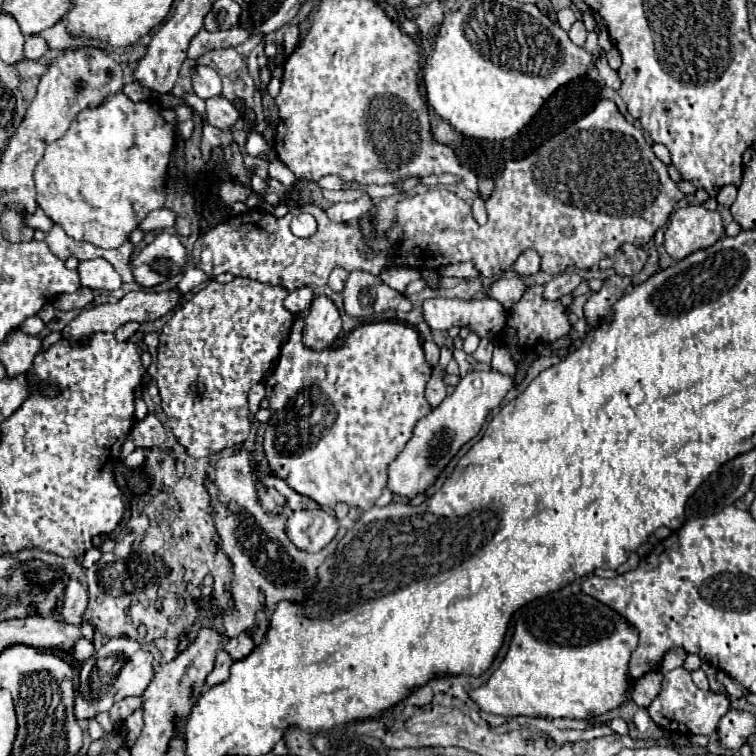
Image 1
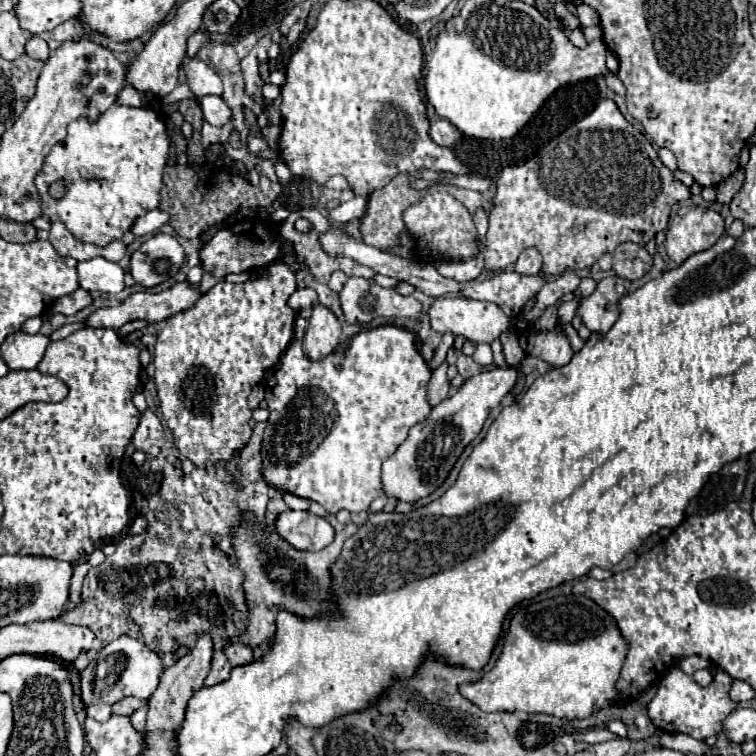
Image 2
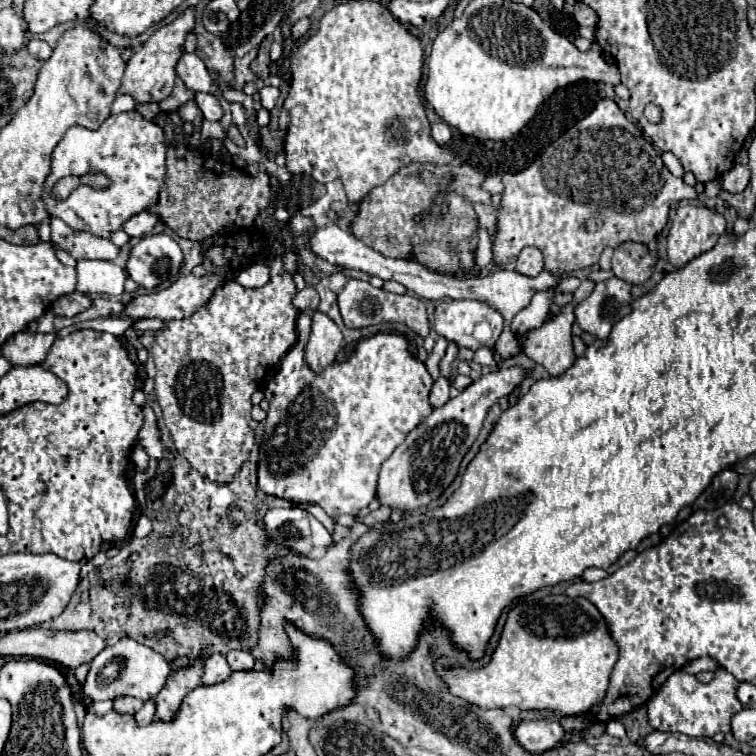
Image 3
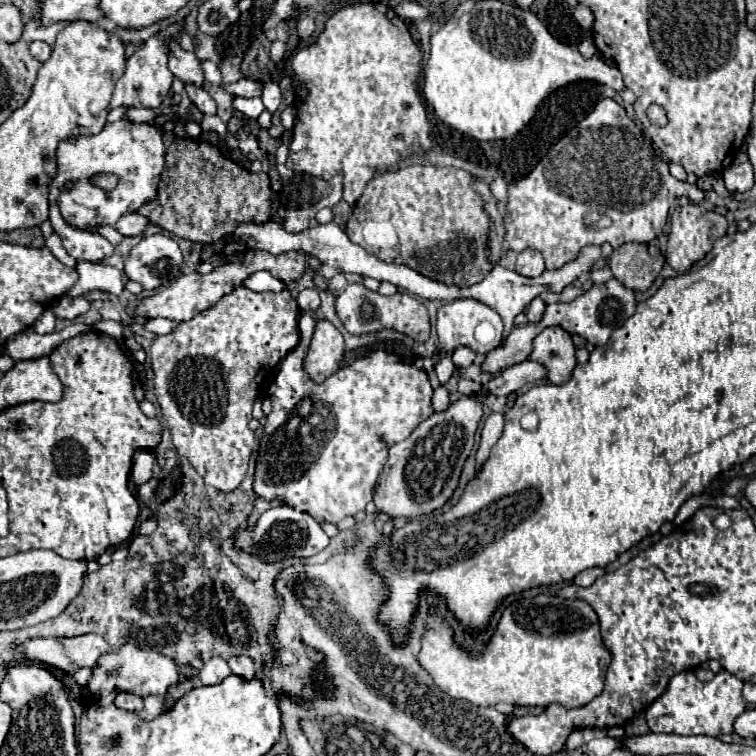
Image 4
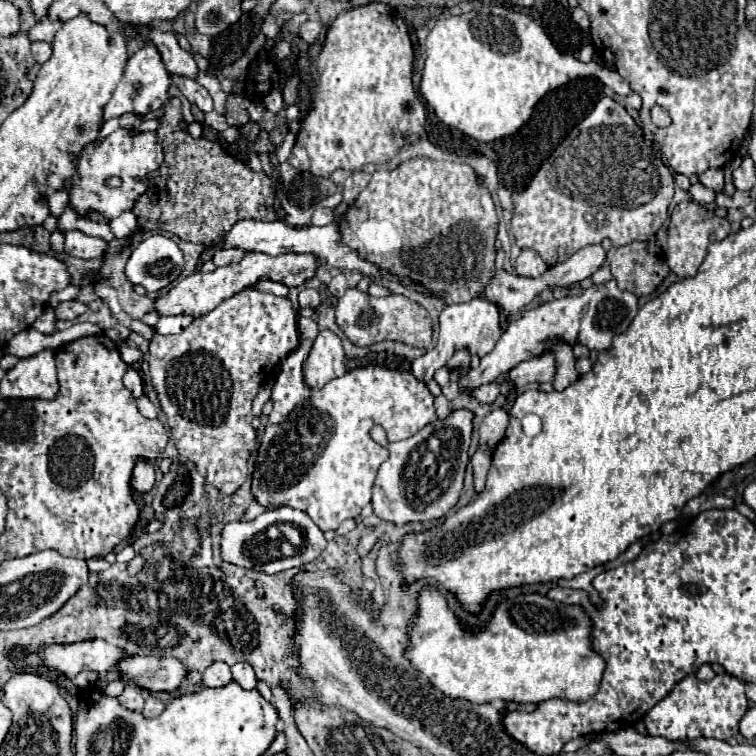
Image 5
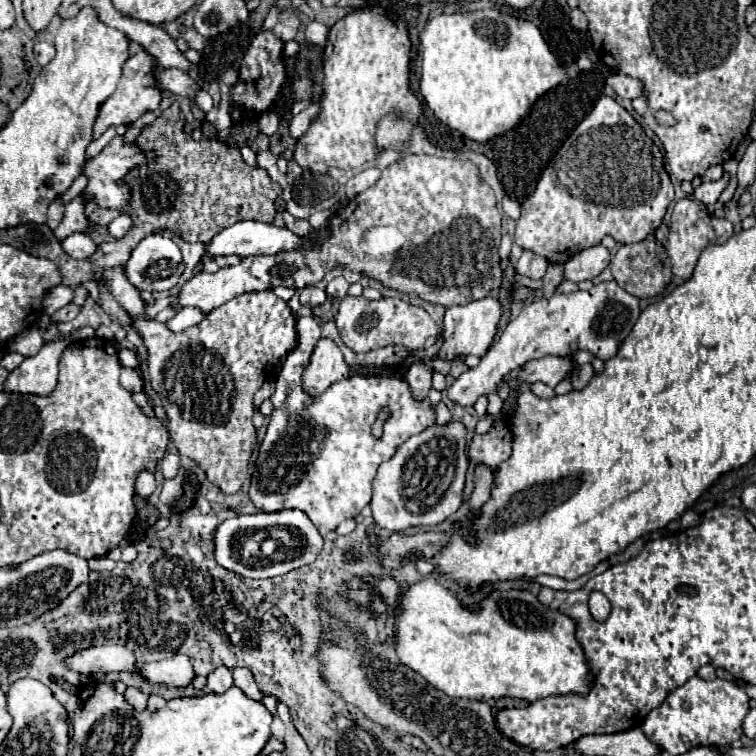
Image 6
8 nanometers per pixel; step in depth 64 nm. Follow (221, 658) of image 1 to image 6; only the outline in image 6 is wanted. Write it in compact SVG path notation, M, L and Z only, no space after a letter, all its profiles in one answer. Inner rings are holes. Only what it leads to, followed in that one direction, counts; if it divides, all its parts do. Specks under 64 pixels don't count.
M224 666L216 668L210 676L208 676L208 684L206 684L206 692L226 692L228 688L232 688L234 682L232 682L232 672Z

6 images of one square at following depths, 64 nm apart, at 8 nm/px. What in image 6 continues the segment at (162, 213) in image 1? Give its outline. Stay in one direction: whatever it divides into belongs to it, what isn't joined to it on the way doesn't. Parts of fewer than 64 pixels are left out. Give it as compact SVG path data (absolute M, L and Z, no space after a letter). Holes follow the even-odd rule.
M120 214L118 218L114 218L114 220L108 224L108 232L110 232L110 236L112 236L112 238L120 240L120 238L128 232L128 228L130 228L130 226L132 226L130 216L128 216L128 214Z

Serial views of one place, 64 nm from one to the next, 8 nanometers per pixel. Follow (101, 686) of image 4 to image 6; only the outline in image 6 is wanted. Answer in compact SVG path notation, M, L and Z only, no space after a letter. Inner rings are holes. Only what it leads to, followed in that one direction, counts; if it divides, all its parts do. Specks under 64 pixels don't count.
M172 656L162 662L152 662L144 664L140 672L150 680L150 682L162 682L166 686L188 686L194 680L194 668L192 660L188 656Z

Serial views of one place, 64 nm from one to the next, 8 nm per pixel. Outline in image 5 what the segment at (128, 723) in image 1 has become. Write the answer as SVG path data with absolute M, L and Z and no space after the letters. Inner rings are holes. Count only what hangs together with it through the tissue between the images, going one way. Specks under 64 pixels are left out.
M150 696L148 700L146 700L146 704L144 704L144 710L142 710L142 714L144 716L148 716L148 718L154 718L154 716L158 716L162 710L164 710L164 702L162 700L158 700L158 698L154 698L154 696Z

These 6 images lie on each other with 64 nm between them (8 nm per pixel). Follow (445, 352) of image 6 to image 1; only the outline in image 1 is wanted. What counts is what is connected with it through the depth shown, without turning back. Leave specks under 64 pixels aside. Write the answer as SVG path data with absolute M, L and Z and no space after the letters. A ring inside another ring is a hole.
M432 298L424 302L424 318L432 330L450 330L454 326L468 328L470 332L478 334L480 338L494 338L502 332L506 324L506 314L500 302L496 300L458 300L458 298Z

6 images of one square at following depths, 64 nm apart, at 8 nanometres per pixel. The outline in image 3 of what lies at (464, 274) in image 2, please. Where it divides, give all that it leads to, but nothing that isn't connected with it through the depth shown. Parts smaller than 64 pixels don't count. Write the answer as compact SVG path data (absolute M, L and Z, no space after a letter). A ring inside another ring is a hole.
M480 228L480 242L476 250L476 268L486 268L492 262L492 242L484 228Z

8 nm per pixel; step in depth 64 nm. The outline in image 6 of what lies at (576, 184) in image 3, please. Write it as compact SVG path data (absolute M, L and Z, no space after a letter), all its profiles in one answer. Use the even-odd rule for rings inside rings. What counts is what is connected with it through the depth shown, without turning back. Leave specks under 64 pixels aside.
M600 98L594 110L582 120L582 124L556 152L552 162L544 168L532 196L522 202L522 218L516 222L514 240L522 250L532 250L550 262L564 264L576 252L600 244L600 240L608 234L622 244L644 240L662 224L666 208L672 200L674 186L664 168L664 158L658 146L614 98ZM724 172L720 180L716 182L704 182L702 186L698 186L698 200L704 204L714 204L718 200L718 196L722 194L722 190L728 186L730 182L730 174Z

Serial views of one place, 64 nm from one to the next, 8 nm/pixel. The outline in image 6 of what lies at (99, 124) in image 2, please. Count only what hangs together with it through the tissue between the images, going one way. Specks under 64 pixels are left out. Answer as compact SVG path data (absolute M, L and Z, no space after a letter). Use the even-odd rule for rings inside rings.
M114 138L94 160L88 160L84 166L84 174L88 176L88 186L84 190L86 200L94 200L102 208L124 208L128 204L130 192L126 186L120 186L118 180L126 176L126 172L142 162L146 162L150 154L140 152L134 144L124 144L122 138Z

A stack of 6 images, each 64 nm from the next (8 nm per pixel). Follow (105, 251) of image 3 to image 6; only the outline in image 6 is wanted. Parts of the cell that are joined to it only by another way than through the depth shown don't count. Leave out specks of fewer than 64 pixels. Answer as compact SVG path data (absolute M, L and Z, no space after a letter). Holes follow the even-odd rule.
M80 174L80 176L72 182L72 186L62 194L62 200L64 200L64 202L70 202L70 198L76 198L80 192L84 192L84 184L88 184L88 180L84 180L84 174ZM72 234L68 236L64 242L62 242L62 248L68 256L76 258L76 260L84 260L88 258L90 254L94 254L94 250L98 248L96 242L92 242L88 236L84 234Z

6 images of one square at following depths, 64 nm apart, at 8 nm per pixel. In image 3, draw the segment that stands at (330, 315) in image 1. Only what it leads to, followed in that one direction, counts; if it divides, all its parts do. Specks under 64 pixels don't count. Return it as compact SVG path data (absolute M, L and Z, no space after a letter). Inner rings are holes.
M316 312L312 318L312 332L306 346L304 360L312 372L324 372L336 362L338 352L344 346L340 328L322 312Z

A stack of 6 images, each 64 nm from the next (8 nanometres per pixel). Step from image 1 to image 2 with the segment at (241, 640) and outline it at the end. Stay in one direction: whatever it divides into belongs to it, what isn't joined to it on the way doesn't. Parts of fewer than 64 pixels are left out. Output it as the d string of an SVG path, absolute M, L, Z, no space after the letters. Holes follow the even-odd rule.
M232 644L224 650L228 662L232 666L244 666L244 664L252 664L254 662L254 656L252 656L252 650L244 644Z

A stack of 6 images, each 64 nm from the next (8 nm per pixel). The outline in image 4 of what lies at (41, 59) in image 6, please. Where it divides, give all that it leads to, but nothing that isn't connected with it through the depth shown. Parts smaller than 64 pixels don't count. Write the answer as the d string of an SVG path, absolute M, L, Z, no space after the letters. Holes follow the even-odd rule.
M32 42L30 44L30 54L34 58L38 58L40 62L46 62L50 58L50 52L52 52L52 48L46 42Z

